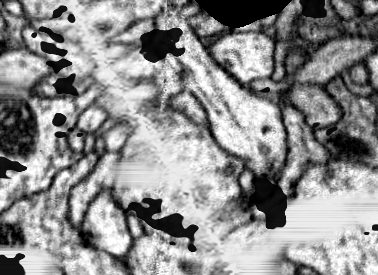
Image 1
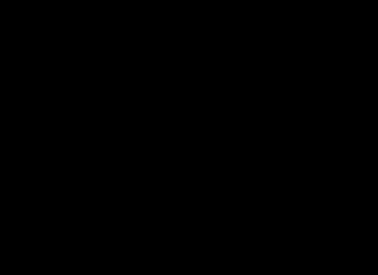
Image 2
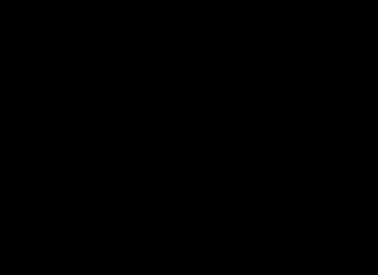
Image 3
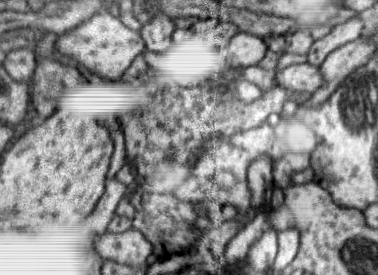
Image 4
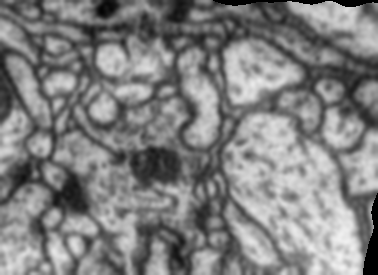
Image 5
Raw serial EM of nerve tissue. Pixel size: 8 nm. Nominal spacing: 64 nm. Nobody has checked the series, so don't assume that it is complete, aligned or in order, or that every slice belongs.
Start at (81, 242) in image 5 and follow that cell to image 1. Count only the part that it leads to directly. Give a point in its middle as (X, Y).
(104, 226)

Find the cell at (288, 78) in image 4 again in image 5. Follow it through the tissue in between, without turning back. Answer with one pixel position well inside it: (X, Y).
(63, 82)

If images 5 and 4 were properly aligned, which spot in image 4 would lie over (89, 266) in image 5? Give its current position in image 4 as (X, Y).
(256, 274)

